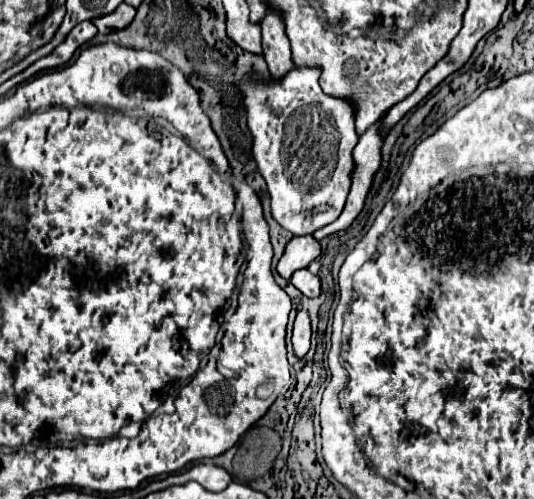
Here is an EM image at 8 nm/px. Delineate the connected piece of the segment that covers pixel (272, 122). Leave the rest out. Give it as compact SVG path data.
M294 66L282 80L252 78L252 72L246 72L246 78L238 84L244 100L246 126L252 136L252 158L268 184L272 216L294 236L314 234L338 218L354 172L352 150L358 142L354 102L330 98L318 80L318 68Z

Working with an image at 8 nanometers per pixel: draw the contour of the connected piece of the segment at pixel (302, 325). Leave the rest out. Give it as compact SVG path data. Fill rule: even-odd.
M302 308L294 320L294 332L292 332L292 346L298 358L306 356L310 350L310 318L306 308Z

